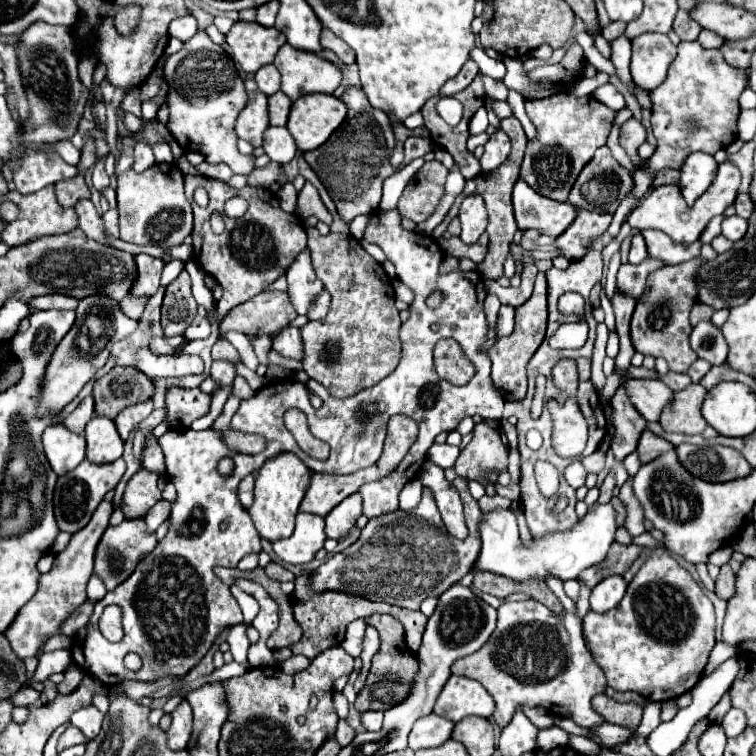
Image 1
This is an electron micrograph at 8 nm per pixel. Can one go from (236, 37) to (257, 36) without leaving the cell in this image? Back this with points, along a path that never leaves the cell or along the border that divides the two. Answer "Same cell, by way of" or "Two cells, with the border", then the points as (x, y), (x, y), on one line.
Same cell, by way of (246, 40)

